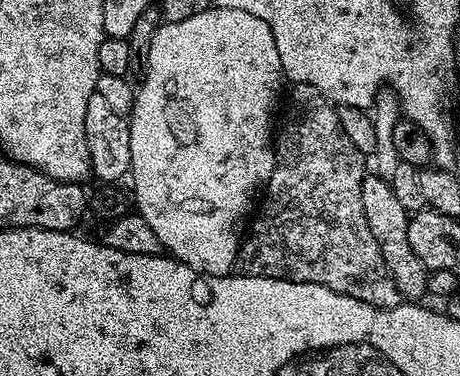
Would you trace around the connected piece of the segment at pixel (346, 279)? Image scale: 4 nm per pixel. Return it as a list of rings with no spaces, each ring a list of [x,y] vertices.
[[[298,82],[296,85],[292,87],[293,95],[289,98],[289,112],[285,118],[285,124],[276,131],[275,134],[275,153],[277,155],[277,164],[274,166],[273,171],[271,172],[271,176],[269,177],[267,185],[263,190],[263,197],[260,199],[261,202],[261,211],[257,214],[257,219],[253,222],[253,231],[250,232],[249,235],[244,235],[243,241],[238,245],[237,248],[237,264],[235,267],[236,273],[238,275],[244,276],[246,278],[278,278],[279,280],[288,280],[289,282],[310,282],[311,284],[319,284],[323,288],[331,288],[335,292],[339,292],[343,296],[351,296],[355,300],[359,300],[363,304],[371,304],[375,308],[379,308],[380,310],[386,310],[387,308],[395,308],[396,306],[402,305],[403,299],[401,293],[399,292],[399,288],[395,288],[395,280],[391,280],[391,272],[387,268],[387,264],[383,260],[383,252],[379,252],[379,244],[375,240],[375,236],[371,236],[371,228],[367,228],[367,220],[363,216],[363,196],[361,195],[361,185],[363,184],[363,180],[365,179],[367,173],[367,167],[365,167],[365,162],[367,166],[367,158],[366,155],[361,154],[359,152],[359,148],[355,148],[355,144],[351,144],[351,140],[347,140],[347,132],[343,132],[343,128],[339,124],[339,116],[337,115],[337,111],[335,109],[334,103],[330,102],[328,98],[325,97],[322,91],[316,90],[315,88],[311,88],[311,84],[309,82]]]

